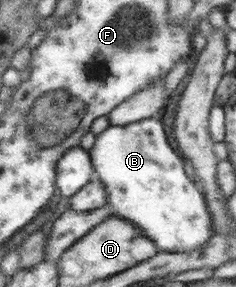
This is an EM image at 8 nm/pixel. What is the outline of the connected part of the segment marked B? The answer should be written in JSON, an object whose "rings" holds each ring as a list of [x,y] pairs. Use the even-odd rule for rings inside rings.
{"rings":[[[145,119],[131,125],[109,125],[95,136],[95,143],[90,149],[92,163],[98,178],[105,183],[107,189],[106,205],[113,207],[113,217],[121,217],[131,221],[135,227],[143,231],[145,237],[155,241],[161,252],[190,253],[197,249],[204,249],[213,239],[215,226],[210,215],[206,195],[185,171],[184,158],[177,155],[177,150],[171,147],[167,139],[167,131],[161,121]]]}

